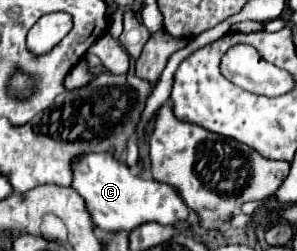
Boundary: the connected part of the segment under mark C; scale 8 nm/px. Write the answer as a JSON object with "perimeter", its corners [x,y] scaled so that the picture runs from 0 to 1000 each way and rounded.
{"perimeter":[[[374,594],[347,610],[273,610],[259,625],[259,657],[273,649],[286,649],[300,673],[246,673],[239,745],[279,785],[320,904],[347,920],[441,920],[495,880],[582,896],[589,880],[630,873],[636,825],[616,809],[609,777],[589,769],[582,737],[549,737],[535,721],[448,697],[428,649],[394,633]]]}

